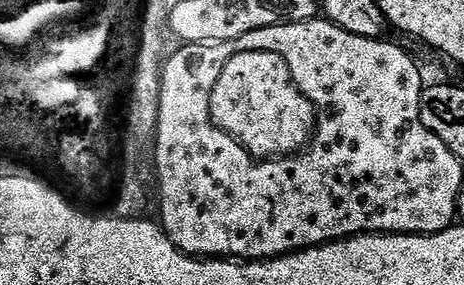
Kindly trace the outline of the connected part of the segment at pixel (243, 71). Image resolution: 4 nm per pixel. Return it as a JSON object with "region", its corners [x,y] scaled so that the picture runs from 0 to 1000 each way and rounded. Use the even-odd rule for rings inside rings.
{"region":[[[567,147],[554,161],[519,154],[496,172],[485,239],[476,239],[476,270],[459,309],[455,340],[455,418],[468,449],[502,477],[528,523],[560,561],[608,554],[638,540],[642,554],[662,554],[688,498],[688,456],[696,456],[696,372],[644,302],[636,274],[636,189],[601,189],[584,158]]]}

